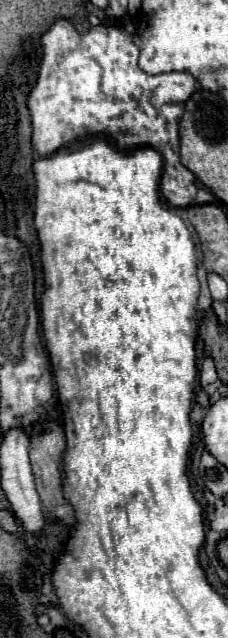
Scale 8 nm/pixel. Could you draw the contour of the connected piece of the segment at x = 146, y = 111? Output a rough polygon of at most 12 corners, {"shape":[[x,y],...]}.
{"shape":[[122,26],[42,36],[32,148],[102,134],[164,156],[160,190],[196,198],[180,164],[190,72],[146,74]]}

